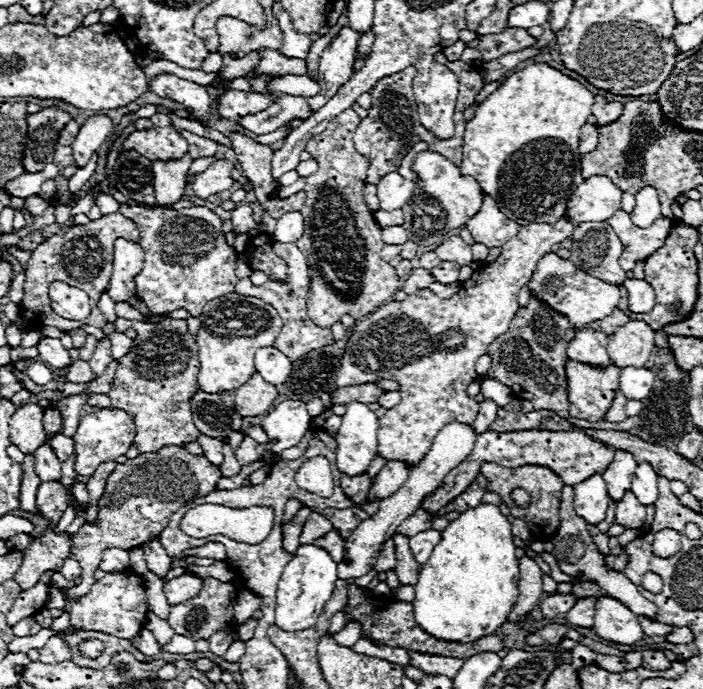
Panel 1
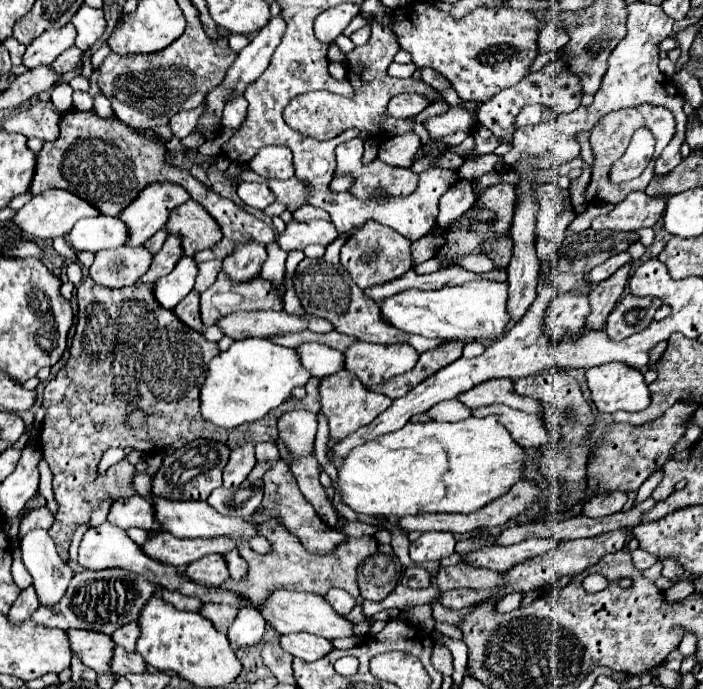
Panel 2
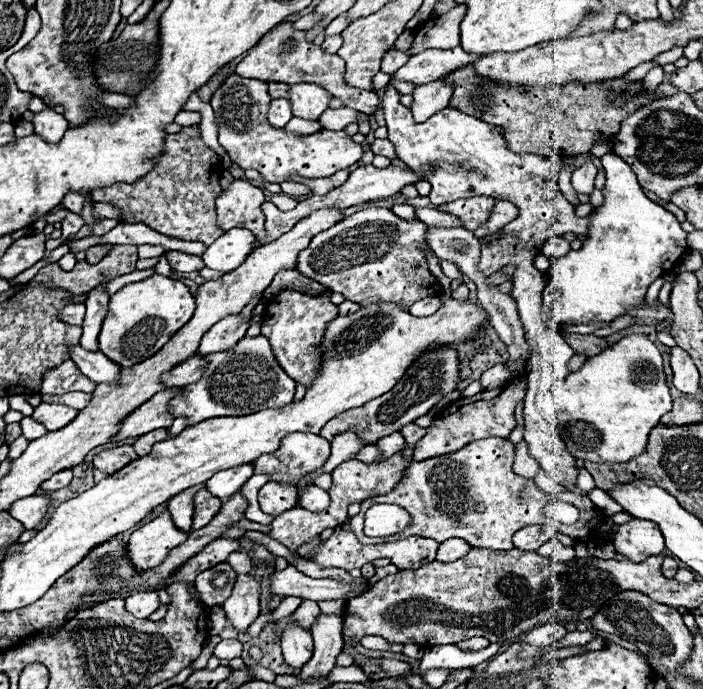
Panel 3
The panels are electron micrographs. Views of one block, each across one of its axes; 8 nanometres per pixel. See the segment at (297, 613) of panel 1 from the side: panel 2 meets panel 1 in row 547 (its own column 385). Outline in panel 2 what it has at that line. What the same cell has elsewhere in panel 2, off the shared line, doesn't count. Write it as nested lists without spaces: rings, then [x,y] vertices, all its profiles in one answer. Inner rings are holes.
[[[474,280],[460,286],[440,290],[404,290],[386,298],[382,304],[384,318],[408,332],[424,338],[448,338],[448,340],[496,340],[508,328],[512,316],[508,312],[508,284],[494,280]]]

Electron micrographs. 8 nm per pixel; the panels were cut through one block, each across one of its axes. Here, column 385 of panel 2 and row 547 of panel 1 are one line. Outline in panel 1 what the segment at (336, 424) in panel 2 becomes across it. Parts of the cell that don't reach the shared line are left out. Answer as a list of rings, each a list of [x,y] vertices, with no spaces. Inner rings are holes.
[[[396,534],[392,538],[396,542],[396,576],[402,584],[416,584],[418,580],[418,568],[420,564],[416,562],[412,550],[410,550],[410,544],[408,544],[408,538],[402,536],[402,534]]]

